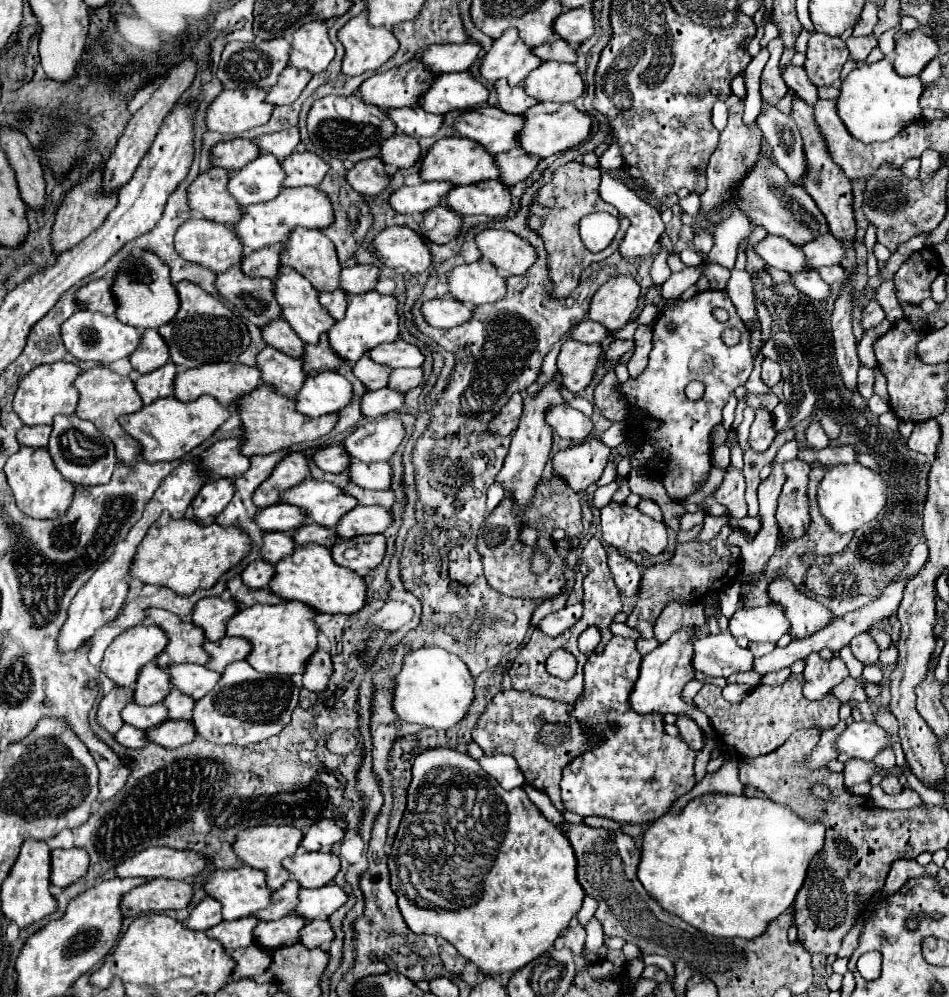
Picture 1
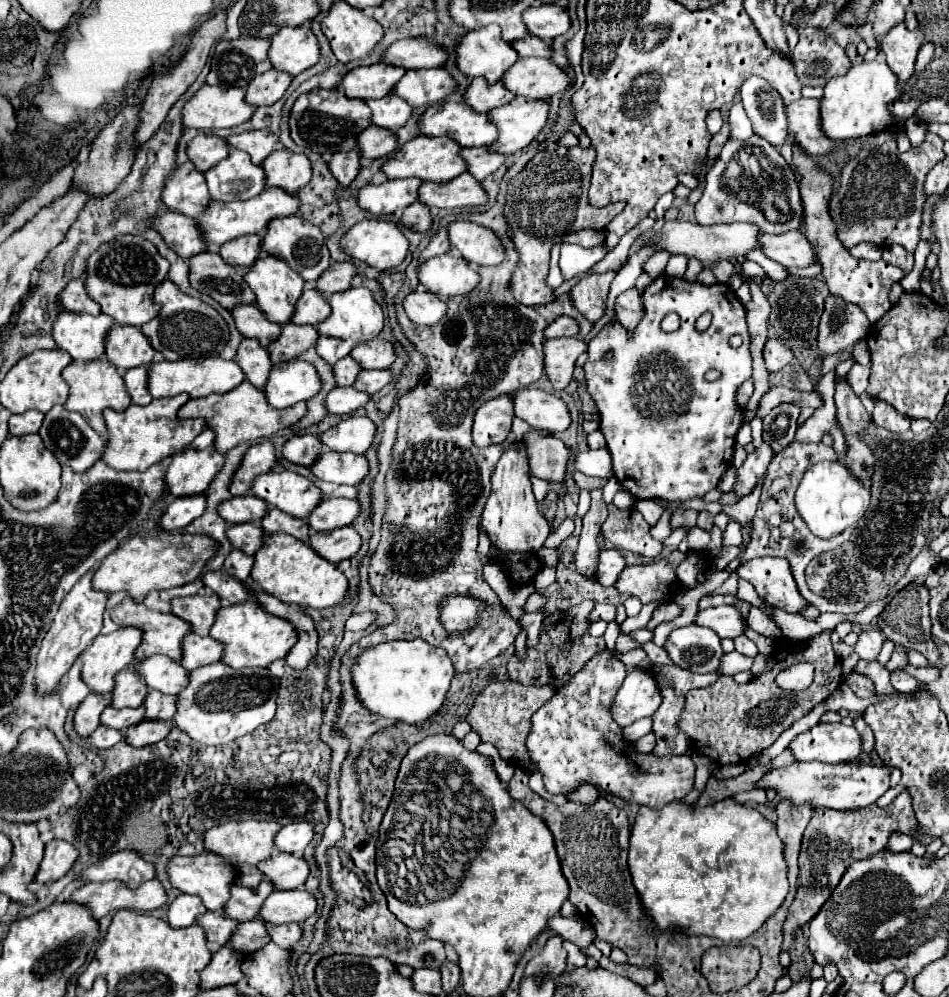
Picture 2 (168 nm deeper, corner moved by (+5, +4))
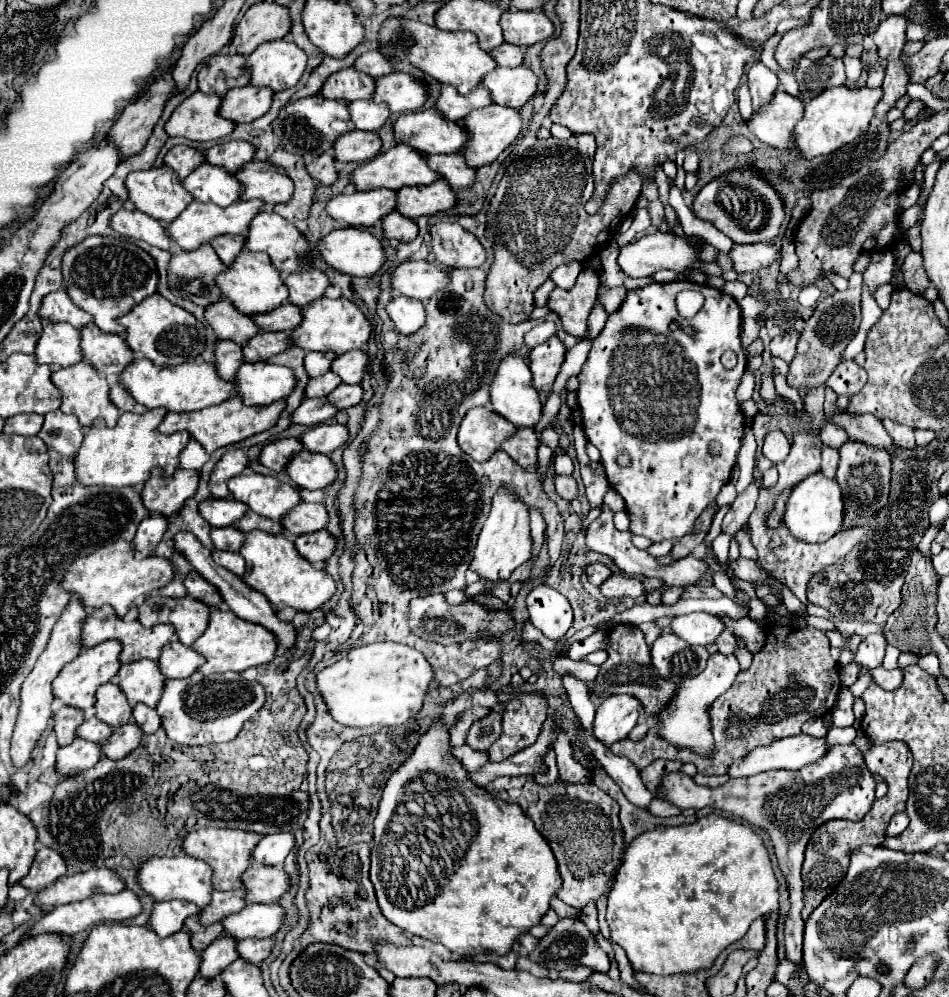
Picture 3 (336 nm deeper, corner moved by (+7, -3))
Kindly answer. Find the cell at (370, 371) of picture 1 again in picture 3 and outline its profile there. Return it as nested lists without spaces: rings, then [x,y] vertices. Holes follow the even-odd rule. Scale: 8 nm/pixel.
[[[326,372],[324,376],[310,378],[306,388],[304,388],[304,398],[322,398],[322,396],[328,396],[338,384],[340,384],[340,378],[334,372]]]

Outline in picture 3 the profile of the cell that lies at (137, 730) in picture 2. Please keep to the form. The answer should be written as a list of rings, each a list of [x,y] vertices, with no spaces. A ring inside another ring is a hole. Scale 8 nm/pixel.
[[[128,722],[120,728],[114,728],[110,740],[102,744],[102,754],[112,758],[112,760],[124,758],[140,744],[140,740],[142,740],[140,728],[136,728],[134,722]]]

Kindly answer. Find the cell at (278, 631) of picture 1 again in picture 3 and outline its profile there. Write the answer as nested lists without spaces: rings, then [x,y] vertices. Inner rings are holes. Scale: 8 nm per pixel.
[[[214,610],[214,612],[210,612],[206,632],[192,644],[192,648],[206,658],[206,662],[198,668],[198,672],[202,672],[204,676],[210,676],[216,672],[220,672],[220,674],[228,672],[228,670],[242,672],[252,666],[268,664],[274,658],[278,644],[276,644],[276,636],[270,630],[266,630],[264,626],[246,622],[238,616],[234,616],[230,610]]]

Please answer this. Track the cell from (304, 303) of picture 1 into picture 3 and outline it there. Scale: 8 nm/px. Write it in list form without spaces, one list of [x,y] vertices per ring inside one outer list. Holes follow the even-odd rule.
[[[242,250],[240,256],[236,256],[236,260],[232,262],[232,266],[228,266],[224,272],[216,276],[216,286],[234,304],[236,310],[248,316],[258,312],[270,312],[288,302],[288,288],[284,286],[280,272],[272,266],[268,254],[264,252]]]

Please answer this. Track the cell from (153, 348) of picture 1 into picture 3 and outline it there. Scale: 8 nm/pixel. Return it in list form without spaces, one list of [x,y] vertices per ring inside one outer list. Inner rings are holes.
[[[86,324],[82,330],[82,356],[104,376],[118,376],[132,360],[124,338],[118,334],[106,334],[96,328],[96,324]]]

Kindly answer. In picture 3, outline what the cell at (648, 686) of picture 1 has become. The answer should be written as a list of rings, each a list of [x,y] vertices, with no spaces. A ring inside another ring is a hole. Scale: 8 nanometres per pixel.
[[[614,694],[604,698],[604,702],[596,708],[594,736],[604,746],[612,746],[614,742],[624,740],[636,726],[640,708],[640,702],[628,694]]]

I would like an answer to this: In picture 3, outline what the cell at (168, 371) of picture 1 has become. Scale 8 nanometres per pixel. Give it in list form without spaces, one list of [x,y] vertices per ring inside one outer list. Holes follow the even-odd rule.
[[[118,382],[110,384],[110,400],[122,412],[136,412],[136,414],[146,412],[146,408],[142,404],[136,404],[136,400],[132,400],[132,396]]]

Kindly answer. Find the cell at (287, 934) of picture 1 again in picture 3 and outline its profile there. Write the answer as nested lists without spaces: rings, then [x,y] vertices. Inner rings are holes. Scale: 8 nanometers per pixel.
[[[220,936],[202,952],[202,962],[200,962],[200,976],[212,980],[218,976],[228,964],[232,964],[238,958],[236,952],[236,940]]]

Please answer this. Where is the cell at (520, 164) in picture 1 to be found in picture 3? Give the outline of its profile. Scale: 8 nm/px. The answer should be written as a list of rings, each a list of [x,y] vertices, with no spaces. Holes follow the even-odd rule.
[[[432,154],[426,156],[428,166],[438,172],[454,190],[456,188],[468,188],[474,184],[476,170],[468,168],[464,158],[460,154]]]

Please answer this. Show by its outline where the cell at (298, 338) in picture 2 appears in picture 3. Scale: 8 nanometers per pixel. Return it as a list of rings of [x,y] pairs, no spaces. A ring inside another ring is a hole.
[[[258,332],[248,340],[242,348],[246,362],[264,362],[272,354],[280,354],[292,346],[290,336],[286,332]]]

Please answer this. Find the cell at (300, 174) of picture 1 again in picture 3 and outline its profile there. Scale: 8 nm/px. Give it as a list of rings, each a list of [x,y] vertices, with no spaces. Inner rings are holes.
[[[248,162],[244,168],[234,172],[238,180],[242,180],[242,200],[258,198],[264,206],[274,206],[288,202],[292,196],[292,180],[284,174],[282,168],[274,166],[272,162]]]

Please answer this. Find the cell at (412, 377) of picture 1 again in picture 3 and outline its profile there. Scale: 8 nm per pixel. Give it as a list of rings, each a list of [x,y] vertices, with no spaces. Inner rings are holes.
[[[340,384],[340,388],[334,388],[330,396],[326,396],[328,402],[334,408],[350,408],[354,404],[358,404],[362,400],[362,388],[358,384],[350,386],[350,384]]]

